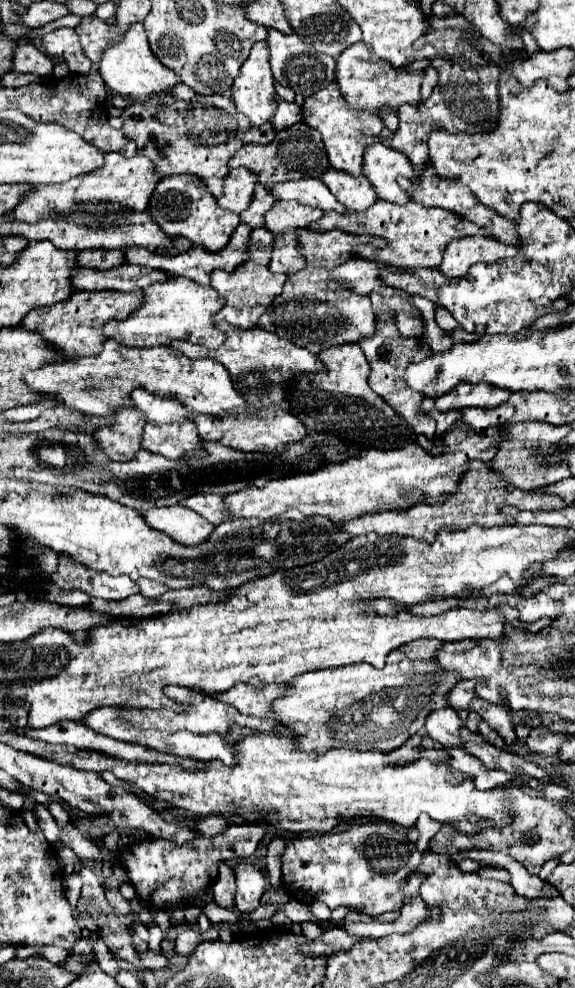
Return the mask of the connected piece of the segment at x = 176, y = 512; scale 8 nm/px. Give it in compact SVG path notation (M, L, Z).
M174 505L174 507L152 507L144 513L144 521L166 535L170 535L174 541L184 545L198 545L208 539L214 525L208 523L204 517L188 511L186 507Z

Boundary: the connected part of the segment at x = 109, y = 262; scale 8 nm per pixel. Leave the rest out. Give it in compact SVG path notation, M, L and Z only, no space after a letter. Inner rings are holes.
M84 249L84 251L78 251L76 263L80 263L80 267L88 267L88 269L112 269L112 267L124 263L124 253L106 251L106 249Z

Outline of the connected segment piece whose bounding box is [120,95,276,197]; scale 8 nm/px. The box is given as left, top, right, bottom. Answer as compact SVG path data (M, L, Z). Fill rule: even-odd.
M158 95L152 101L128 105L122 109L124 135L136 141L138 153L154 163L162 177L190 173L204 179L214 197L222 195L222 179L228 173L228 159L246 143L270 143L276 135L270 123L254 127L240 115L228 95L194 95L190 101L178 101L170 95ZM186 113L186 129L184 129Z

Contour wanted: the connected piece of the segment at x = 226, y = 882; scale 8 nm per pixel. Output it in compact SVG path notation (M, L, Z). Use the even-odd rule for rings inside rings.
M234 861L228 863L220 863L218 865L218 877L216 883L212 885L212 895L216 905L224 907L224 909L232 909L234 907L234 893L236 893L236 883L234 883L234 871L232 871Z

